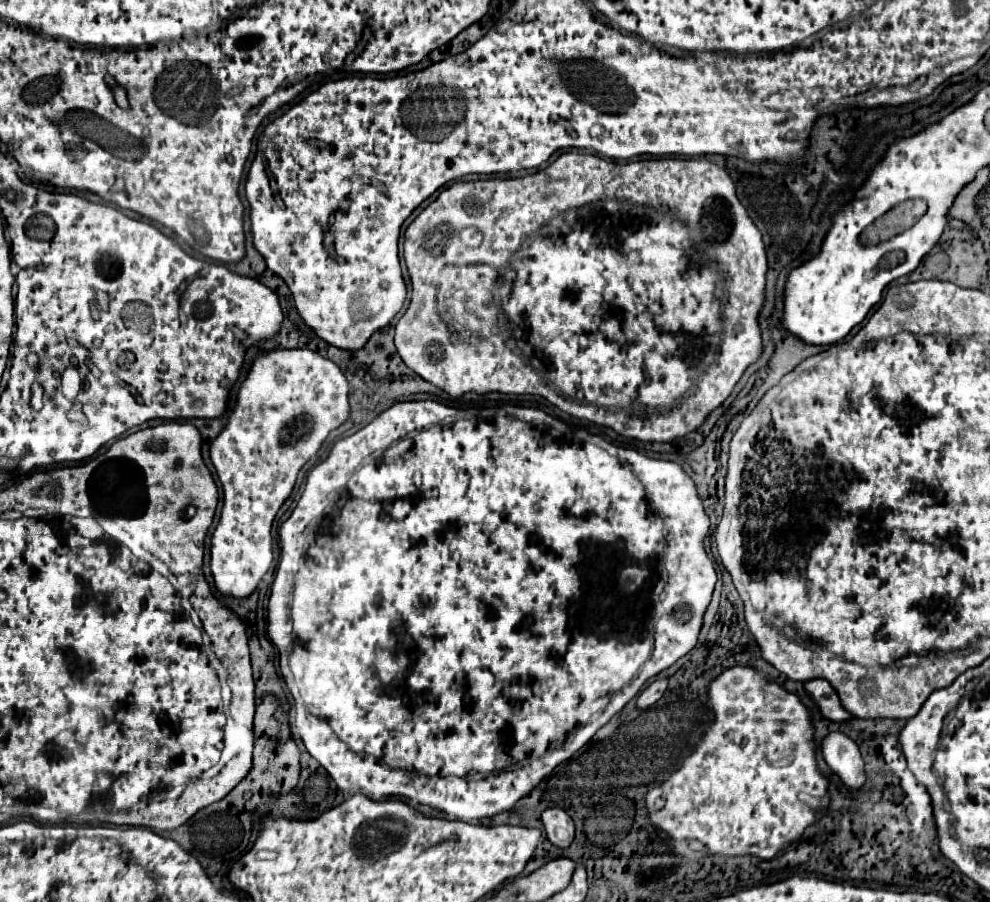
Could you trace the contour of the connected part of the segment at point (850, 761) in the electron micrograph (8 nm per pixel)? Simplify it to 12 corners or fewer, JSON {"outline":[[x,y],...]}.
{"outline":[[841,732],[823,740],[823,756],[849,786],[865,784],[857,744]]}

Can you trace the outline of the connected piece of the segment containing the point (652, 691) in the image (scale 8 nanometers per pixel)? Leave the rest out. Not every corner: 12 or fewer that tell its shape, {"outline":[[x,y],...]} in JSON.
{"outline":[[655,680],[641,692],[635,706],[647,710],[663,696],[667,680]]}

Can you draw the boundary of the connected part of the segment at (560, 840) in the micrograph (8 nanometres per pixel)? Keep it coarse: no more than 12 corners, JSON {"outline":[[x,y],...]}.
{"outline":[[561,808],[541,814],[547,840],[569,848],[575,838],[573,820]]}

